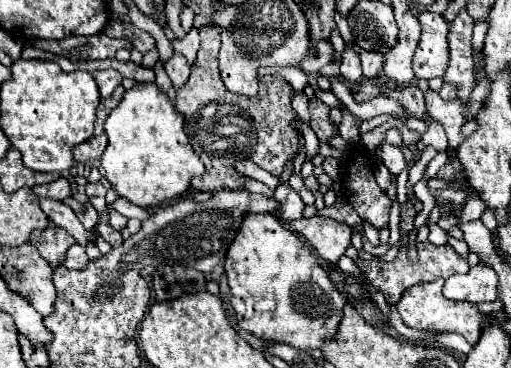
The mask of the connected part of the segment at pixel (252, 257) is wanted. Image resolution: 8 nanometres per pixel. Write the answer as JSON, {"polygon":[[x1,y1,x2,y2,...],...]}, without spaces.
{"polygon":[[244,213,242,225,226,251,224,273,230,285,230,303,236,311,238,325,262,341,280,341,306,351,322,349,324,341,336,335,336,325,340,323,346,299,336,291,308,243,302,243,300,237,286,229,272,213]]}

